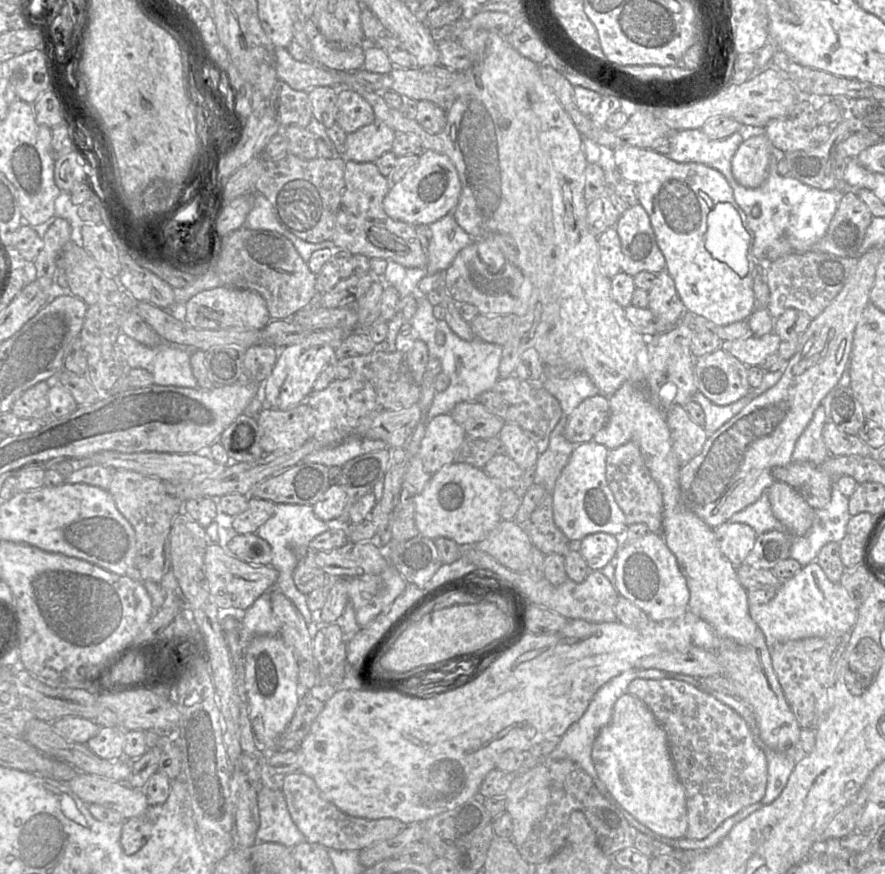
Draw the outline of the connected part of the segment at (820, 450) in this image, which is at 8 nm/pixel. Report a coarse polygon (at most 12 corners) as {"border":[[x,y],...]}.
{"border":[[824,406],[797,439],[792,461],[819,465],[830,456]]}

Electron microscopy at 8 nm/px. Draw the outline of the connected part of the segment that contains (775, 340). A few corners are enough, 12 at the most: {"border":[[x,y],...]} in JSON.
{"border":[[775,332],[721,342],[721,349],[746,366],[778,352]]}

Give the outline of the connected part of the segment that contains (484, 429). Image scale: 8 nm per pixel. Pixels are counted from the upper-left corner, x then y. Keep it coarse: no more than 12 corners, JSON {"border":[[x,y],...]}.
{"border":[[477,401],[450,413],[468,436],[498,437],[505,422]]}

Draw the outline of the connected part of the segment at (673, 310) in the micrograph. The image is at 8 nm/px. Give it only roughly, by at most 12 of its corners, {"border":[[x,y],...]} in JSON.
{"border":[[669,273],[648,291],[648,308],[665,325],[686,313]]}

